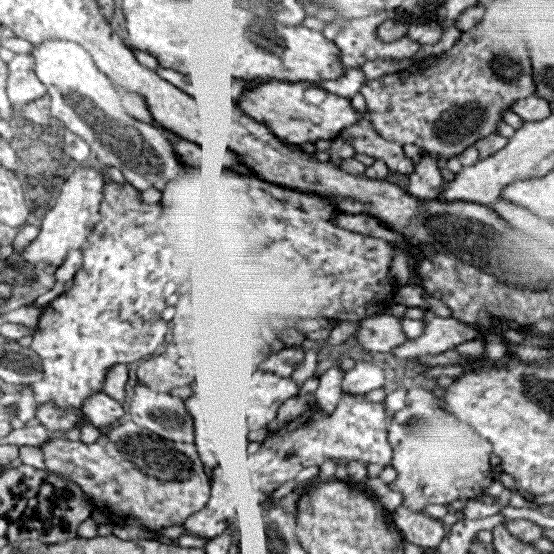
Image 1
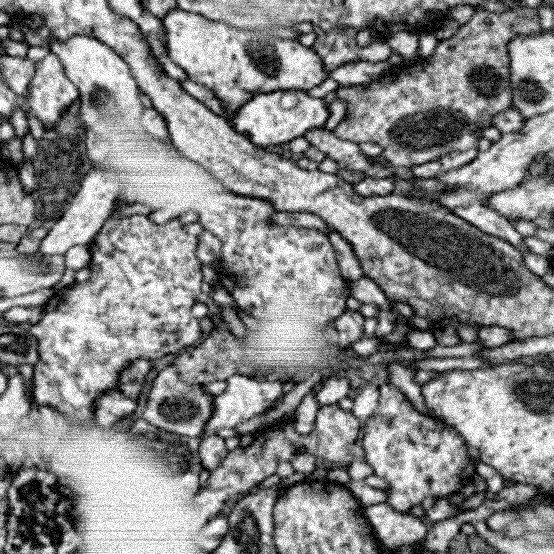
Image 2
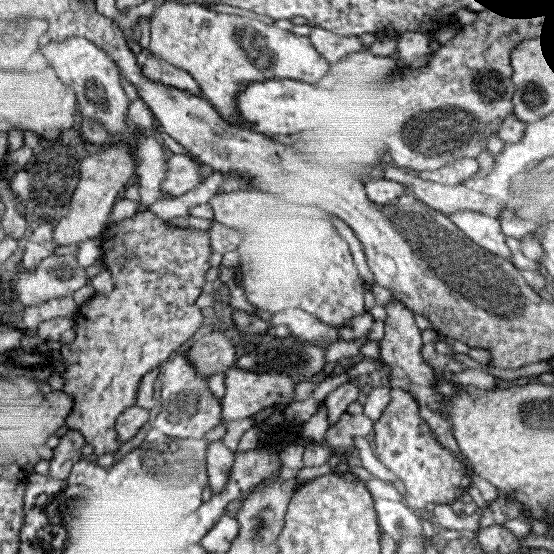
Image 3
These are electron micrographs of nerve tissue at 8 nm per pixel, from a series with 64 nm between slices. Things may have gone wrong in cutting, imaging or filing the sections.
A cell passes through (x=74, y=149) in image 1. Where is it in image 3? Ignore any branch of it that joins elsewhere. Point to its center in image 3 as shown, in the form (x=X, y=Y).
(x=94, y=134)

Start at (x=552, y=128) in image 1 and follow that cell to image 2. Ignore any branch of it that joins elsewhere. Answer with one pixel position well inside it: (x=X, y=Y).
(x=504, y=166)

